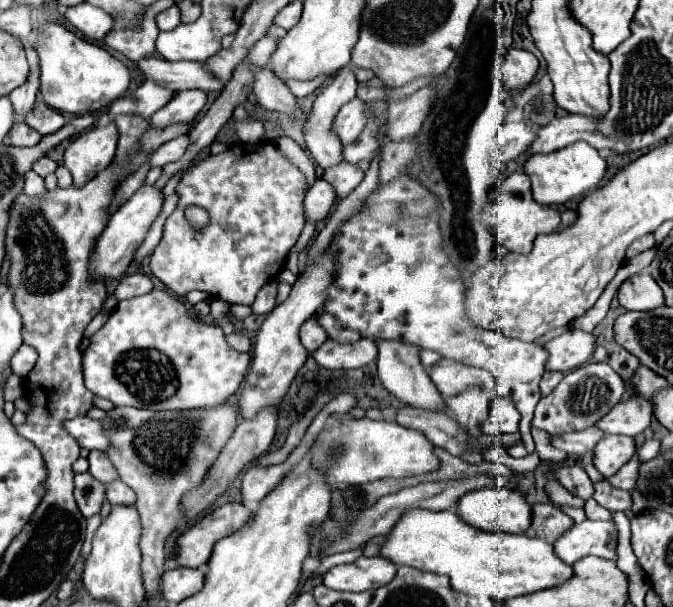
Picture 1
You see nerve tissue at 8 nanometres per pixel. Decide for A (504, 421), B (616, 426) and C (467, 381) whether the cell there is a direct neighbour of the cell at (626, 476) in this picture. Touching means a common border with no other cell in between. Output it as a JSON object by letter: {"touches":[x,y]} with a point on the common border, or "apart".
{"A":"apart","B":"apart","C":"apart"}

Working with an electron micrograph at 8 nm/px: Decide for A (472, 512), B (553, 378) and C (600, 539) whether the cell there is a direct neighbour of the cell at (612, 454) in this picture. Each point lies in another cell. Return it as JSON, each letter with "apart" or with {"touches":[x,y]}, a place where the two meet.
{"A":"apart","B":"apart","C":"apart"}

